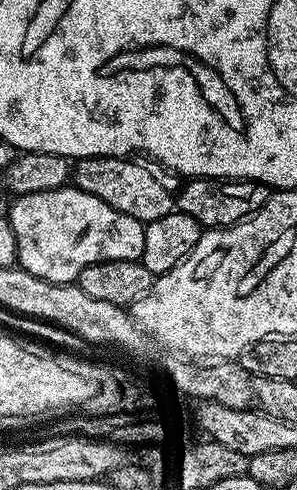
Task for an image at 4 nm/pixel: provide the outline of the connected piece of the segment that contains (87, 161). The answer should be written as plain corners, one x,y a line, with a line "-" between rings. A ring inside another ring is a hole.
86,156
77,159
74,164
74,184
86,194
102,198
106,206
114,206
114,210
130,214
130,218
145,225
173,212
174,196
168,193
167,186
150,169
132,160
135,159
122,156

